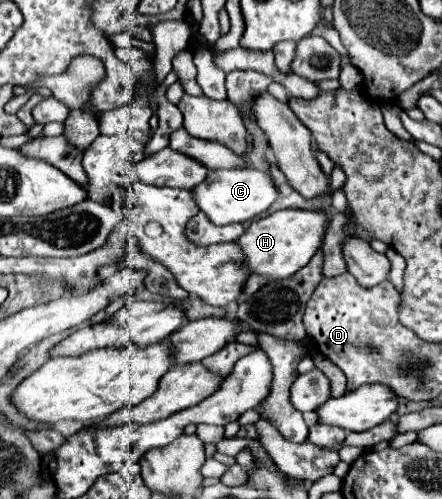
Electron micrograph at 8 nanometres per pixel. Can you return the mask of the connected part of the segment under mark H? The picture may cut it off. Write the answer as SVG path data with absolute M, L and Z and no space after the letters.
M280 210L270 216L254 220L244 234L236 240L244 254L244 270L250 274L260 274L268 280L290 278L302 266L310 262L310 258L320 248L320 238L324 230L324 214L320 212L306 212L306 210Z

